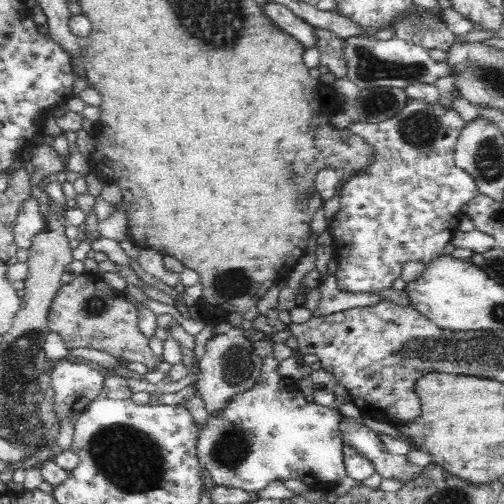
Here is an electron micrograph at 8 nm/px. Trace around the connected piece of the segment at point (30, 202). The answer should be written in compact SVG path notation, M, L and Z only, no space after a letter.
M31 195L23 202L18 211L13 228L17 248L26 248L28 250L32 244L32 237L43 230L45 221L38 208L38 200Z

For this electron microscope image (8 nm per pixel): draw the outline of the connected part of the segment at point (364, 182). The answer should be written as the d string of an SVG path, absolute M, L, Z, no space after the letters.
M409 98L407 106L404 106L403 110L400 110L399 114L396 114L388 121L378 123L368 123L353 120L353 122L347 127L347 130L355 136L362 138L372 148L372 160L368 162L368 166L364 166L362 170L356 170L357 173L352 175L352 178L348 178L346 183L340 190L340 208L333 219L329 222L329 232L332 236L333 250L335 252L336 271L335 277L337 280L338 288L344 292L378 292L384 288L390 288L392 282L396 278L401 277L402 266L405 262L411 260L417 260L423 263L427 263L432 259L438 258L442 255L442 250L448 242L452 240L453 234L458 230L458 225L462 212L462 206L470 201L474 196L479 194L478 185L472 176L465 170L458 168L455 163L455 144L457 138L460 136L462 128L465 126L464 119L460 117L460 114L453 109L446 109L442 103L438 102L434 105L428 105L420 103L419 100Z

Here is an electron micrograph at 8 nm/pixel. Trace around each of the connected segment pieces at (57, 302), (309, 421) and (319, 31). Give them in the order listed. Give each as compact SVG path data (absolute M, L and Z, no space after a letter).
M84 272L69 283L63 283L58 289L48 313L48 329L58 333L69 349L95 348L96 350L104 350L121 363L142 362L152 371L159 364L158 357L150 349L149 338L140 331L136 305L126 306L126 298L123 291L110 287L100 275Z
M262 339L253 342L256 352L262 359L261 374L256 384L242 394L232 396L230 404L224 406L224 410L216 416L209 416L207 423L200 428L197 455L201 466L208 469L212 480L217 485L228 488L240 488L245 492L260 492L274 480L288 480L296 478L305 482L311 489L328 489L334 487L347 475L344 459L342 431L340 422L342 417L337 409L309 402L298 390L296 380L282 376L276 370L278 361L273 352L271 339Z
M314 27L316 36L316 48L320 51L320 61L330 69L336 79L348 77L348 66L345 60L343 42L335 32L330 30Z

